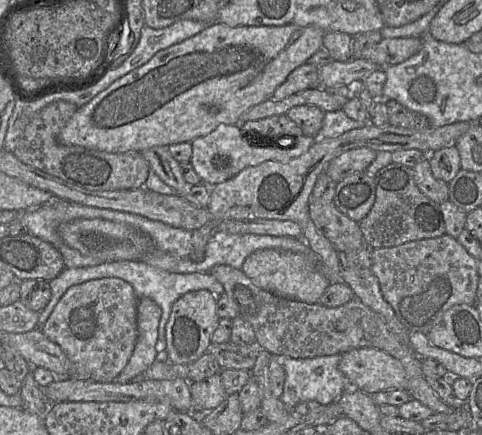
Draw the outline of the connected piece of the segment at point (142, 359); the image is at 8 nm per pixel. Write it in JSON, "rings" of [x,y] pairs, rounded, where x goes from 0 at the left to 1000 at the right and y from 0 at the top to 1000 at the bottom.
{"rings":[[[288,687],[284,699],[286,775],[282,793],[263,839],[237,871],[237,878],[261,883],[286,876],[282,869],[330,823],[328,752],[334,724],[334,708],[315,687]]]}

